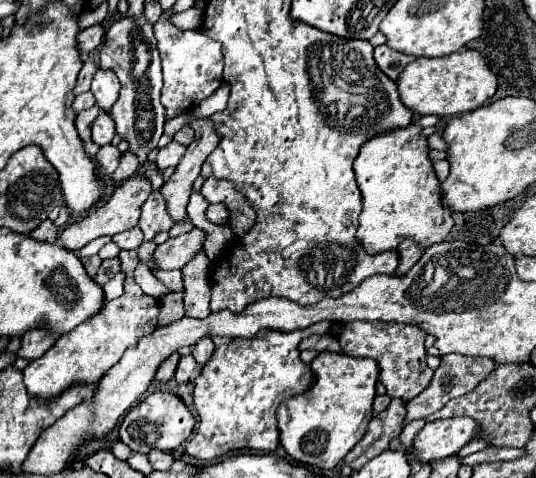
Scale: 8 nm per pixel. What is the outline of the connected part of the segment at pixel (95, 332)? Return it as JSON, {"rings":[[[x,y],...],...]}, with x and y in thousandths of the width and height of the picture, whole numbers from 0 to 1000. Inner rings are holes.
{"rings":[[[226,523],[222,544],[226,544],[226,565],[233,573],[229,619],[196,632],[196,644],[188,649],[185,661],[151,678],[147,686],[140,686],[140,695],[114,703],[76,749],[54,757],[54,766],[43,774],[54,828],[76,841],[95,841],[140,803],[181,803],[200,782],[200,774],[226,753],[237,728],[252,724],[263,703],[274,703],[289,690],[297,632],[267,615],[267,607],[248,586],[248,565],[259,548],[256,527]]]}

